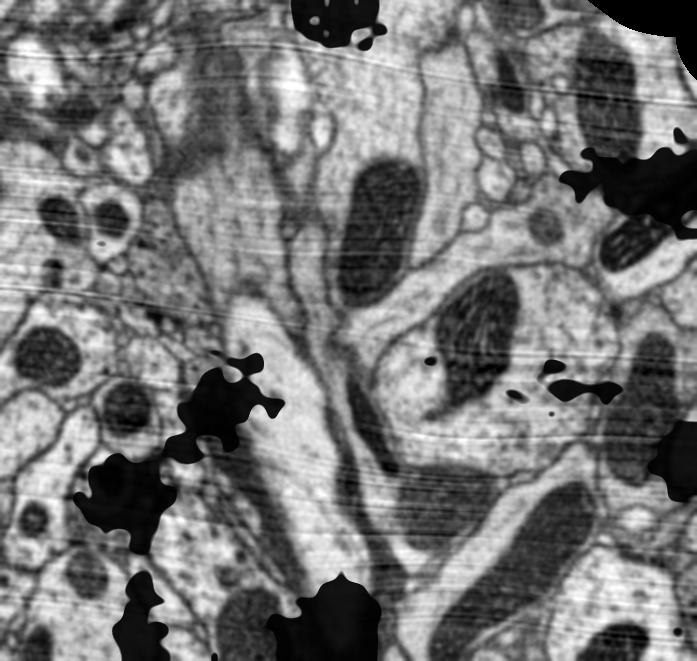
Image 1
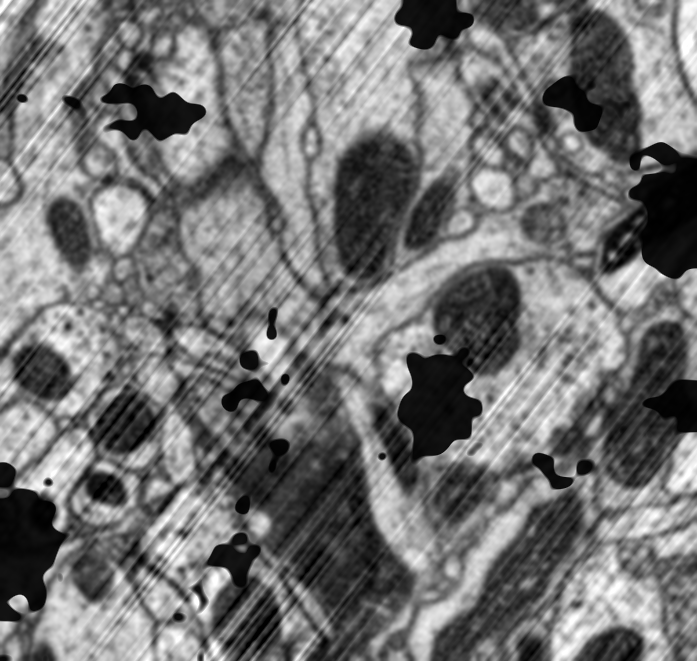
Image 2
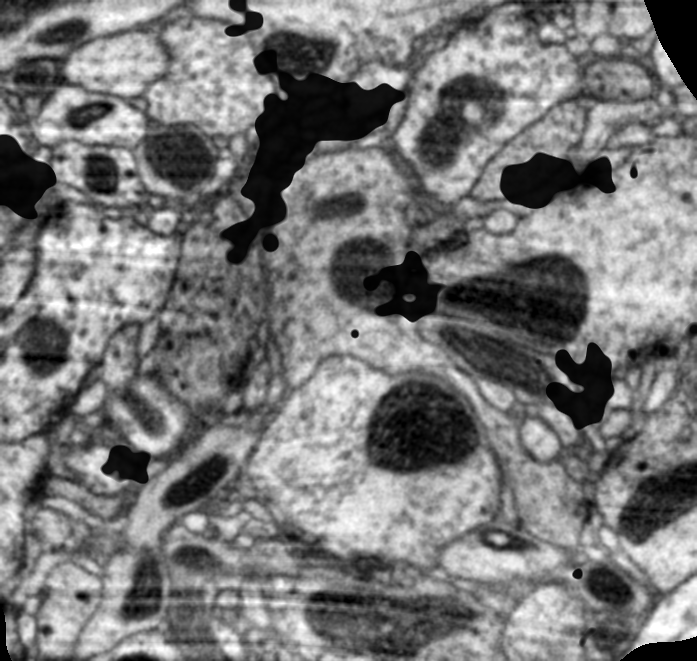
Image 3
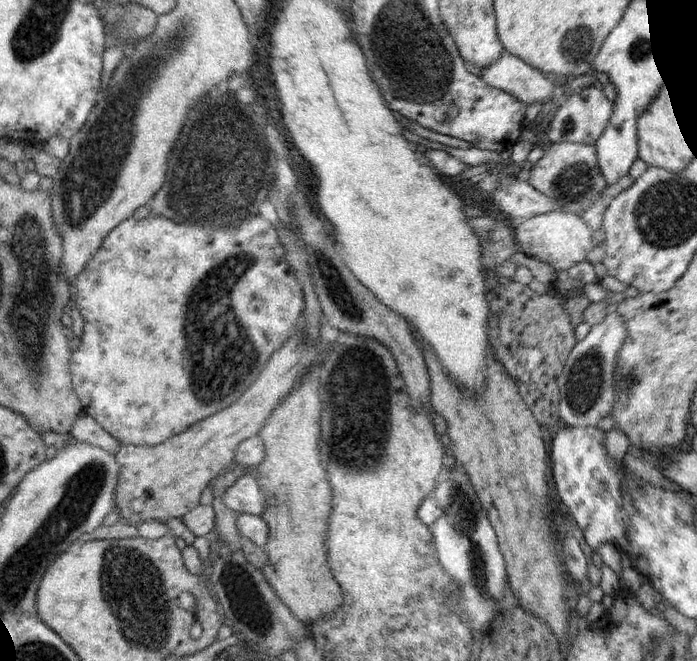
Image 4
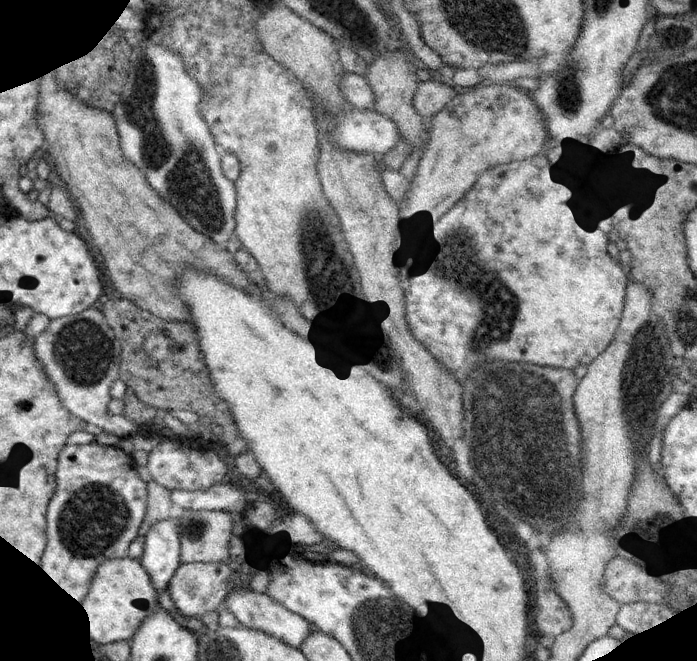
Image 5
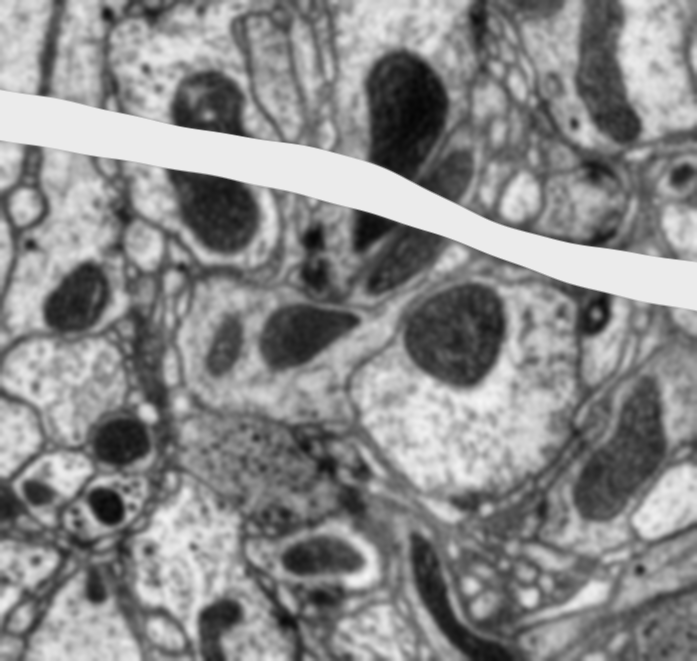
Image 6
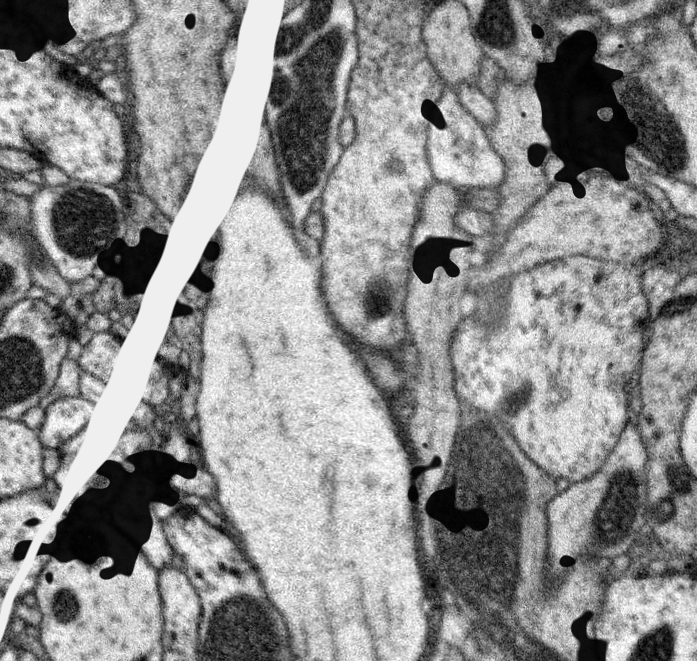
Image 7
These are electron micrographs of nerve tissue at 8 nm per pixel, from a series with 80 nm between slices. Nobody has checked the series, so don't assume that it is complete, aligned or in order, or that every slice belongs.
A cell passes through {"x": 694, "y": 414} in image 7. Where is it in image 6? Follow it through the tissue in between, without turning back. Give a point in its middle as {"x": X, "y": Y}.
{"x": 678, "y": 500}

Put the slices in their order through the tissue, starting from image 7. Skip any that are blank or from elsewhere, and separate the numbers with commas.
7, 5, 4, 1, 2, 3, 6

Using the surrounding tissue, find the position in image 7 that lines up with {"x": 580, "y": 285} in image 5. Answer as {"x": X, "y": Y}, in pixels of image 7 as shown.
{"x": 584, "y": 410}

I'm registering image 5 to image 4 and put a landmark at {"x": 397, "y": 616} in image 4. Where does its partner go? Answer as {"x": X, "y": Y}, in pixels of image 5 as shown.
{"x": 216, "y": 54}

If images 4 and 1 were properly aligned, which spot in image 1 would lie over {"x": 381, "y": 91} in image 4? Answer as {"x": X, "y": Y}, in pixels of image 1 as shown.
{"x": 288, "y": 607}

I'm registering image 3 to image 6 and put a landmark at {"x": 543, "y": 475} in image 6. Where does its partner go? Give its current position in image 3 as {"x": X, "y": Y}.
{"x": 324, "y": 550}

